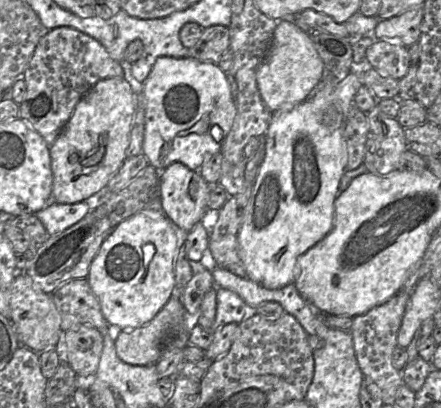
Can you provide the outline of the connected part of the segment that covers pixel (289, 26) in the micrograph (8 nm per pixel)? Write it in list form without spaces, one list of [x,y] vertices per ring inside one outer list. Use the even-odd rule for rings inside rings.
[[[293,21],[277,22],[270,50],[256,72],[256,82],[263,102],[273,111],[290,110],[307,100],[326,74],[323,63],[306,32]]]

